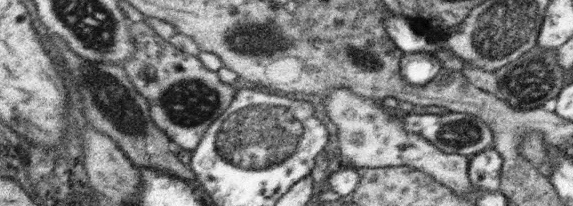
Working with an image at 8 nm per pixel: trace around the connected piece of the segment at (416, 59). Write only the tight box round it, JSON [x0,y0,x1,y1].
[401,52,441,84]

